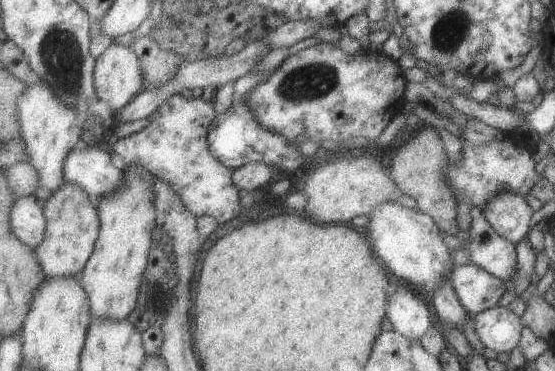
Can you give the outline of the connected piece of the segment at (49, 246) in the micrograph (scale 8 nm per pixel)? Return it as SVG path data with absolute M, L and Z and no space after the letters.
M64 183L46 202L47 232L43 243L35 250L43 271L56 278L80 274L94 254L101 233L99 207L94 206L92 196L82 186Z

